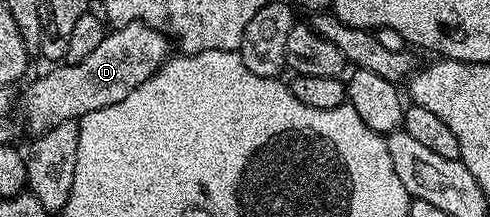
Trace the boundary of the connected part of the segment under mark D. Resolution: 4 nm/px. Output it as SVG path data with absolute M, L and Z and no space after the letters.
M128 23L110 30L83 61L54 66L54 71L39 76L26 89L25 96L19 99L26 125L38 136L47 129L55 129L55 125L72 123L82 115L95 113L95 109L115 105L115 101L127 97L131 89L150 79L167 62L171 55L169 47L170 40L164 33L145 23Z

